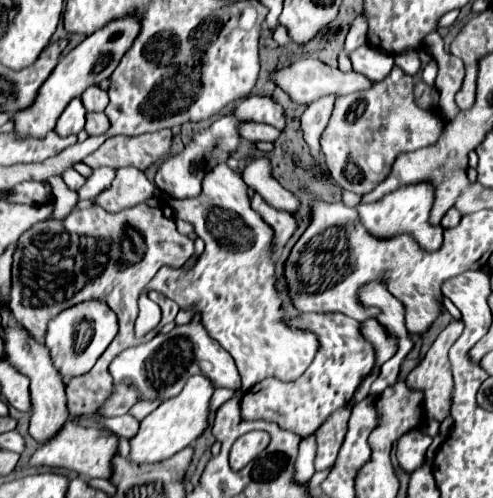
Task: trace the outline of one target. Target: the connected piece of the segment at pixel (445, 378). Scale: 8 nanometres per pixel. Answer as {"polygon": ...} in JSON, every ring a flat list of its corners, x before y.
{"polygon":[[454,319,434,341,434,345,430,347,430,351,426,353,426,357,418,363,418,367,414,367,410,371,410,375,406,377,406,385,412,391,422,391,424,393,424,409,426,415,430,419,436,421,444,421,450,415,450,399,452,399,452,389,454,389,454,381,452,381,452,371,450,371,450,361,448,361,448,349,452,347,452,343,460,337,464,329,462,319]]}

